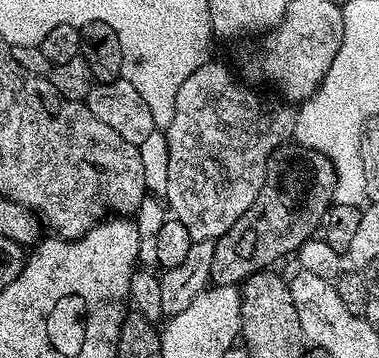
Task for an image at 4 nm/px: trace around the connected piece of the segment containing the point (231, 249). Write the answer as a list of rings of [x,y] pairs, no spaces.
[[[298,146],[284,147],[272,159],[265,182],[261,186],[261,194],[257,194],[253,206],[249,206],[249,210],[245,210],[245,214],[241,214],[241,218],[233,222],[231,229],[215,241],[210,283],[242,285],[253,274],[275,266],[282,256],[287,256],[290,252],[291,255],[298,253],[299,247],[320,231],[325,214],[334,200],[335,168],[328,156]]]

